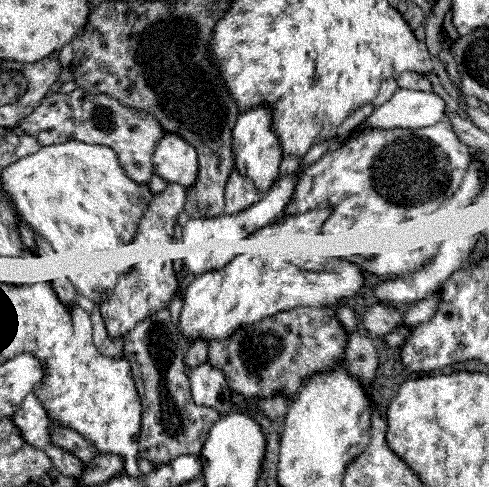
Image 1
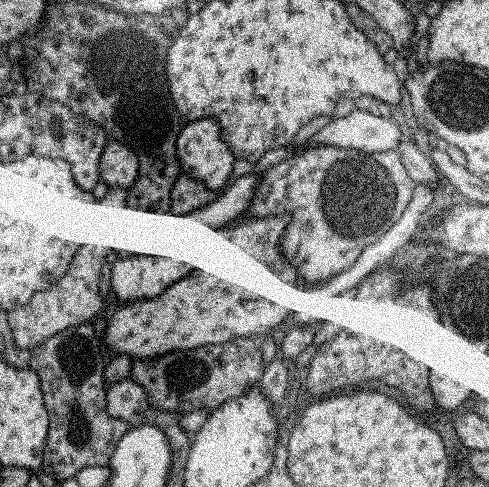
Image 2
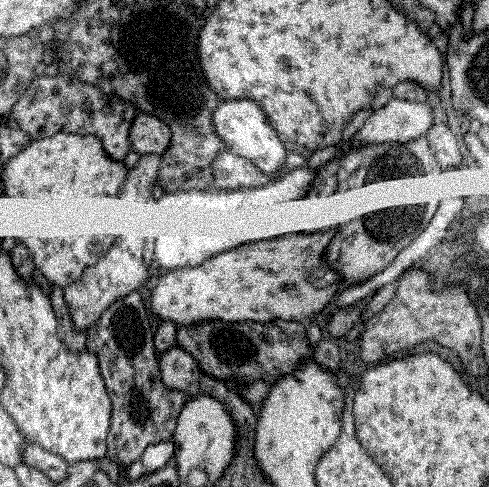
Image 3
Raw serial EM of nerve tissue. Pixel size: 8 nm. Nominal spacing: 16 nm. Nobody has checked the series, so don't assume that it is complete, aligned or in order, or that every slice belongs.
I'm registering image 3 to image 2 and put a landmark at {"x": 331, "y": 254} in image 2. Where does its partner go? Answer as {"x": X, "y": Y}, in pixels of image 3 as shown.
{"x": 371, "y": 257}

